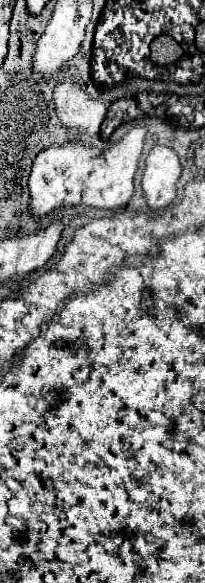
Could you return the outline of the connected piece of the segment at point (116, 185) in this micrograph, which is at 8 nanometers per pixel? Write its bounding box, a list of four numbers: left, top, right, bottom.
[29,127,145,223]

